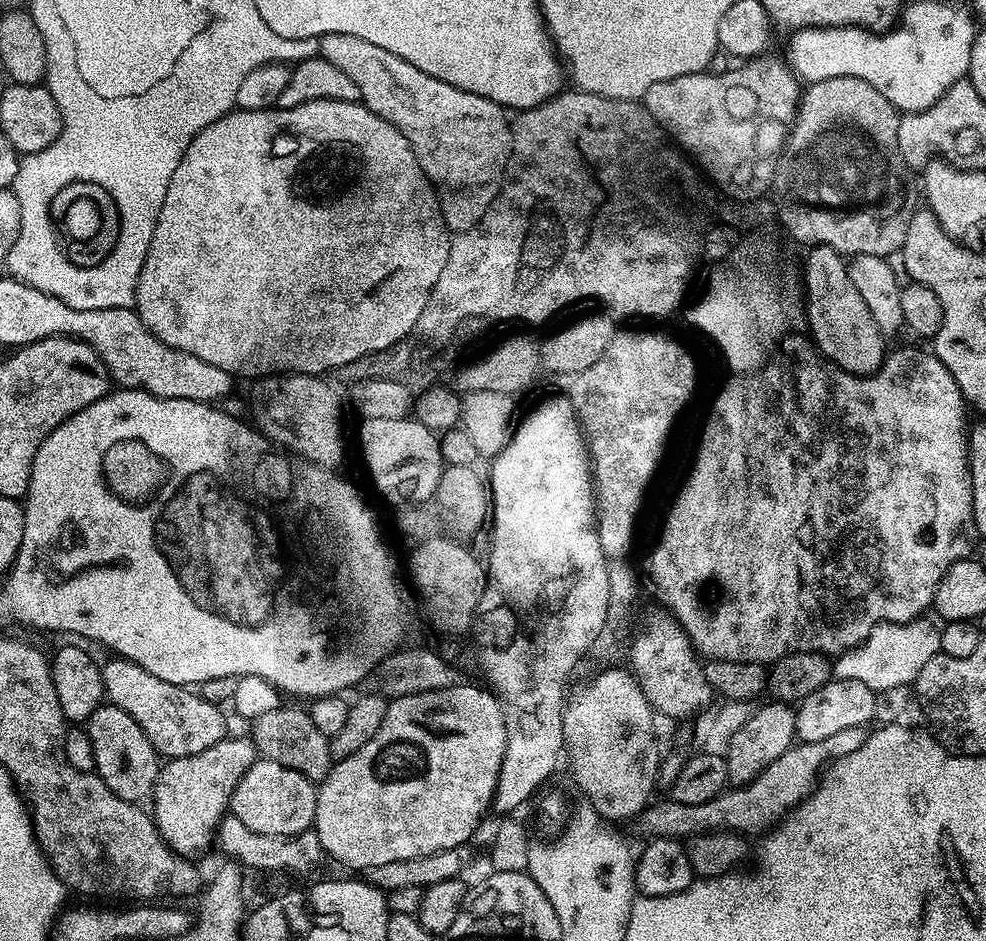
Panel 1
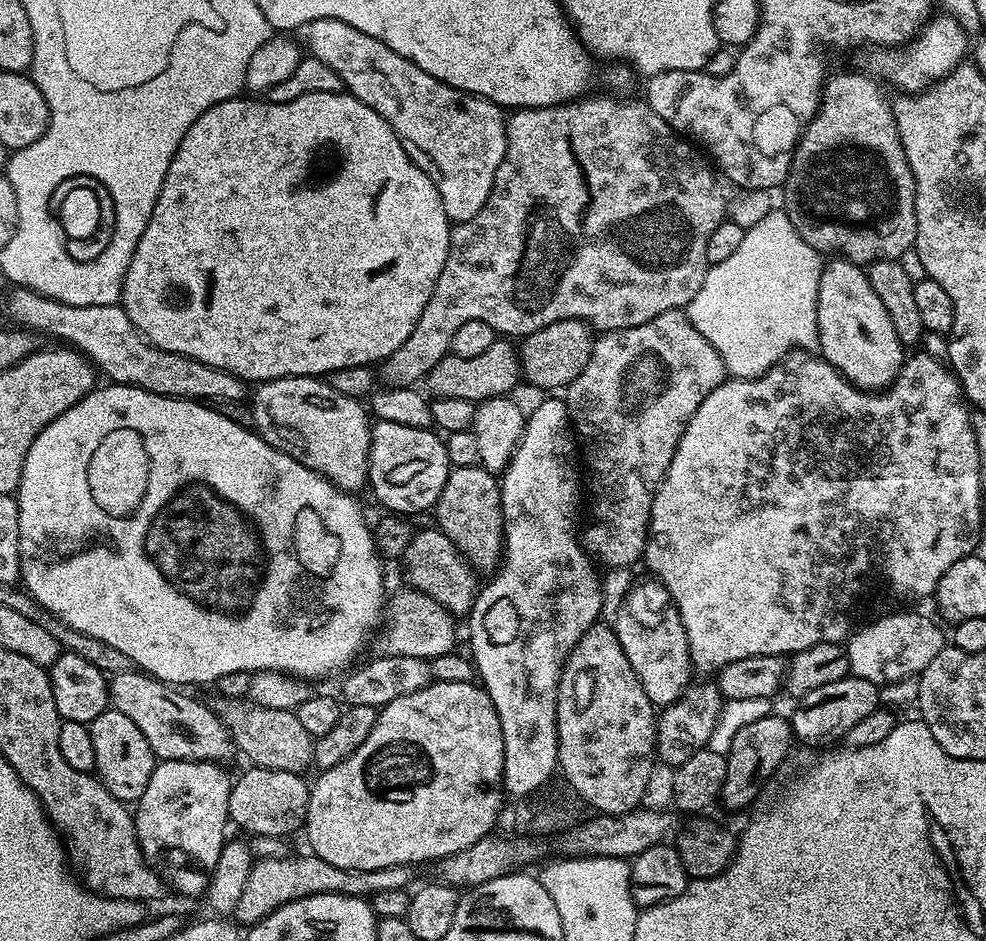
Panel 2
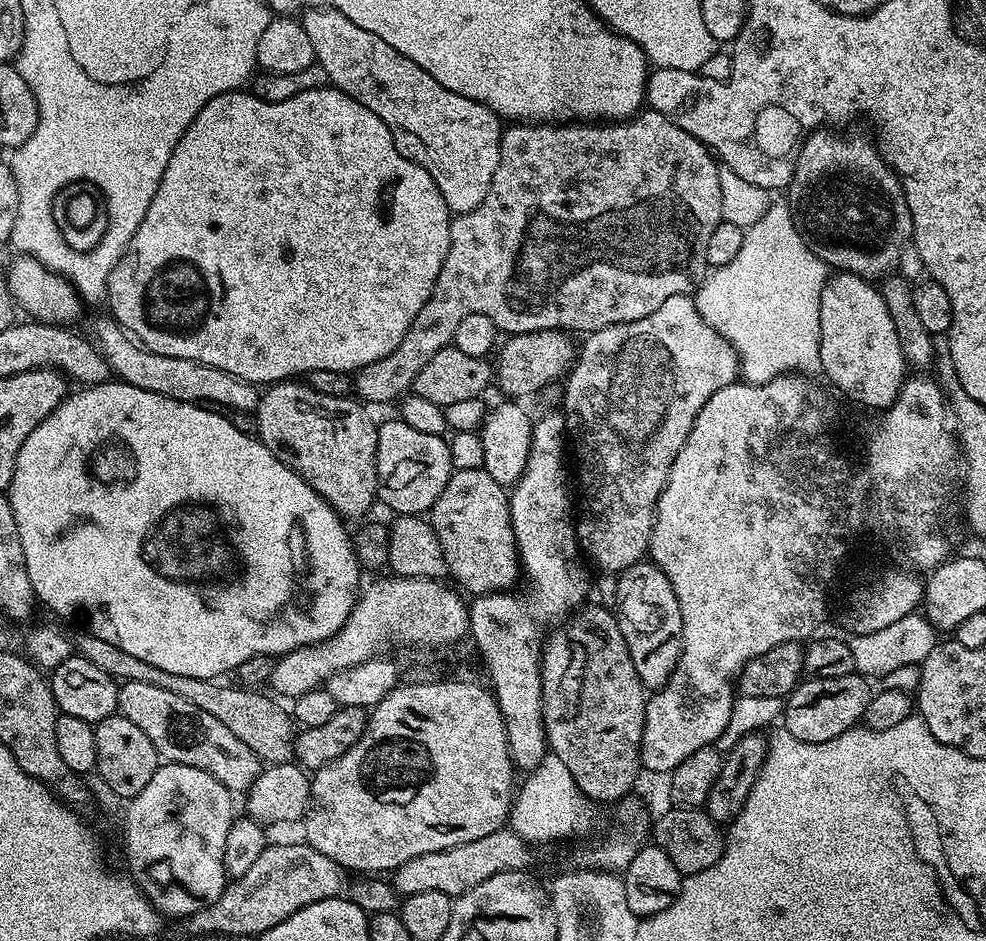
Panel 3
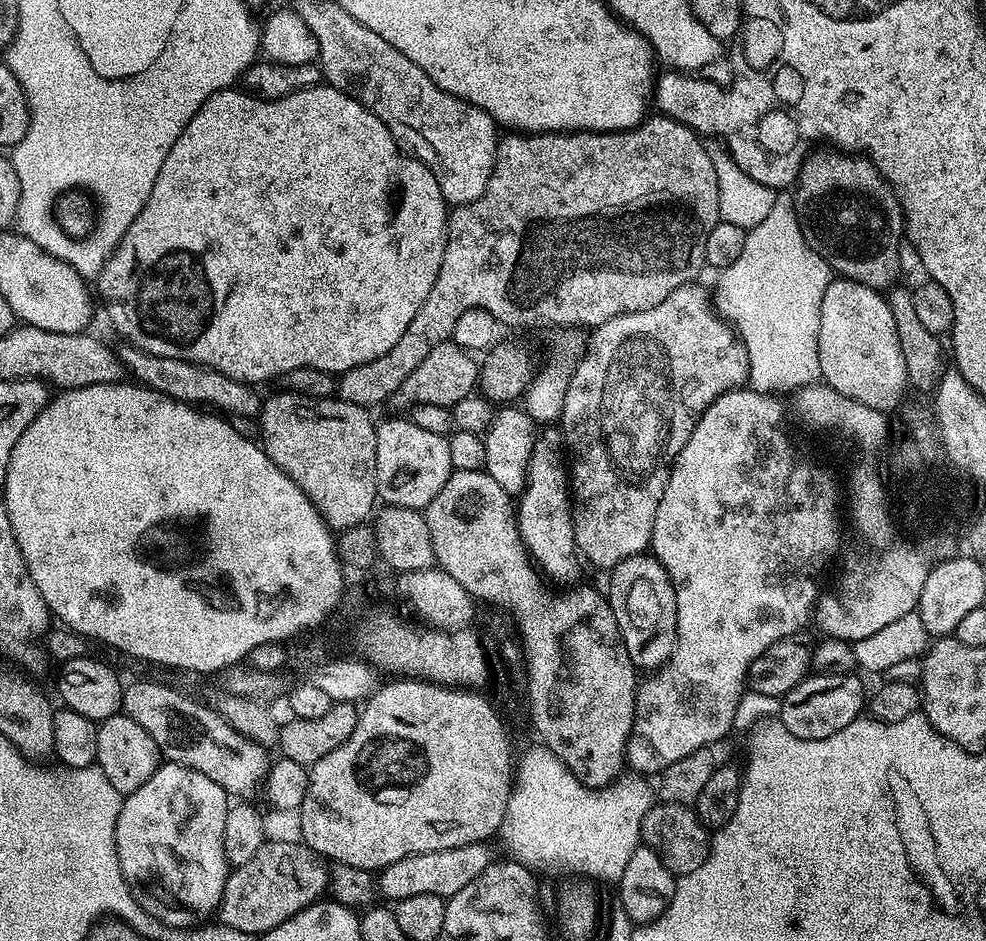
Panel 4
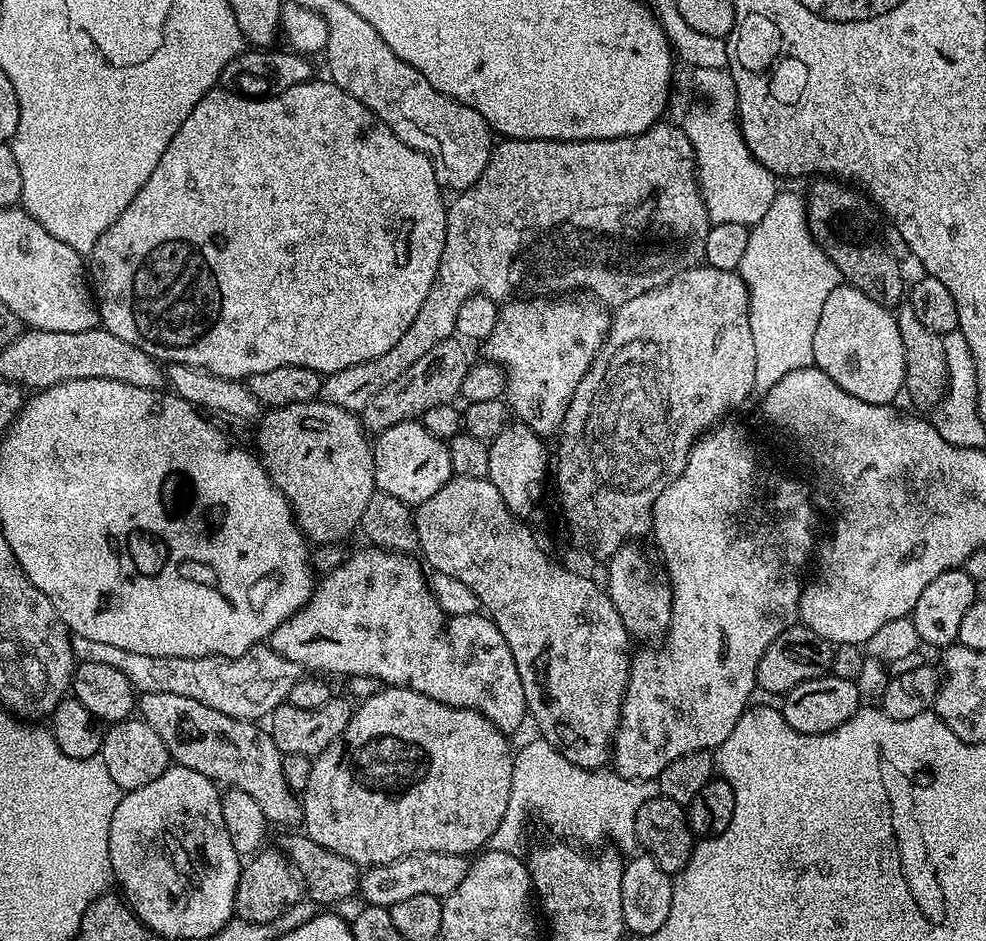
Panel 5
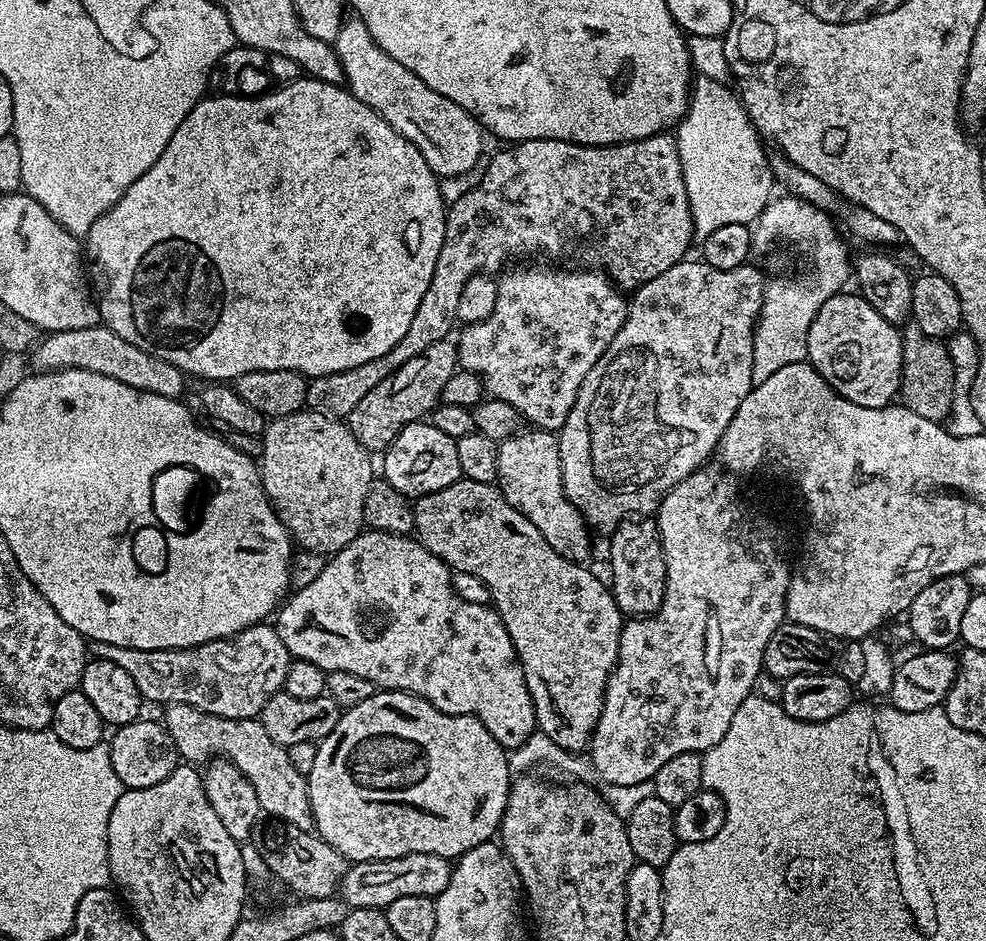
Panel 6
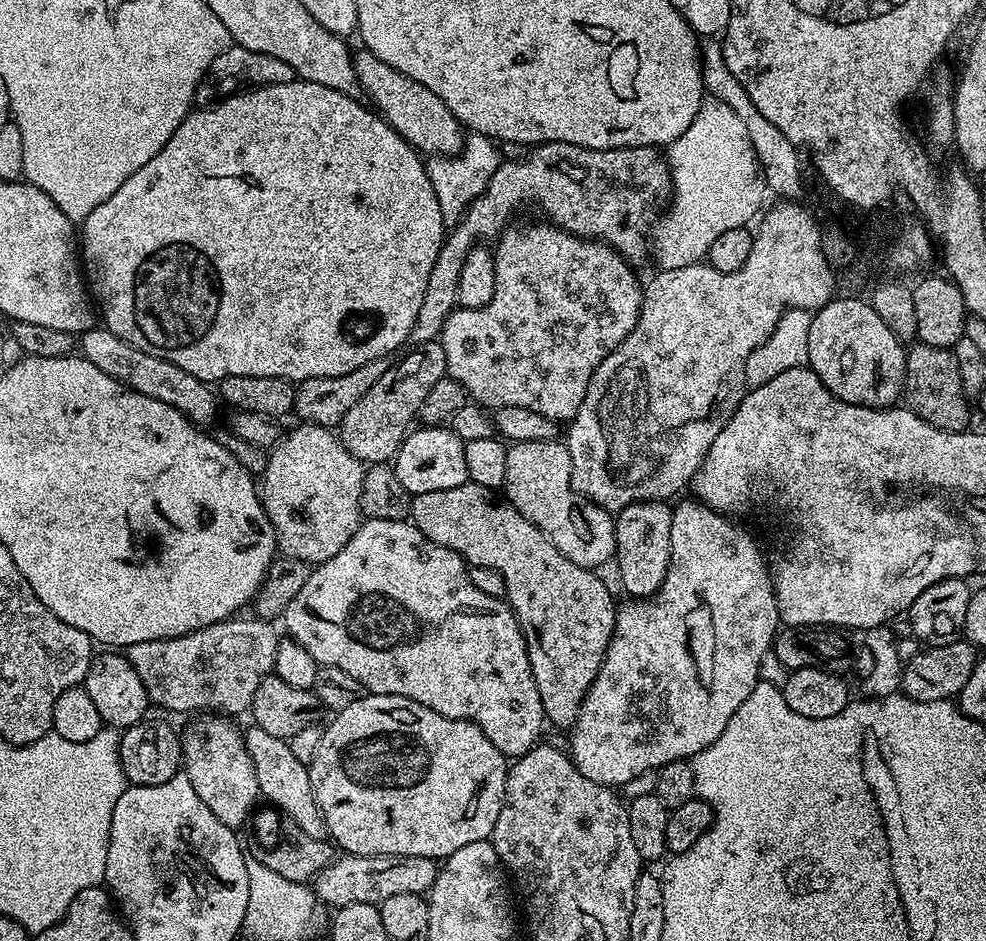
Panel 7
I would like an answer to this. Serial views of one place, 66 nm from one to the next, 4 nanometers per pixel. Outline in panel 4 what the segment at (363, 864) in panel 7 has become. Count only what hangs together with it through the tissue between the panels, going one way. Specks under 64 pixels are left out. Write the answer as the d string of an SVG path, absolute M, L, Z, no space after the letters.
M482 843L410 854L390 866L379 869L379 895L384 895L388 902L395 902L402 898L411 898L413 894L438 894L445 898L458 894L458 890L470 886L470 882L474 882L474 878L478 878L478 874L482 874L482 870L486 870L486 866L493 863L494 856L488 853L488 847L487 843Z

